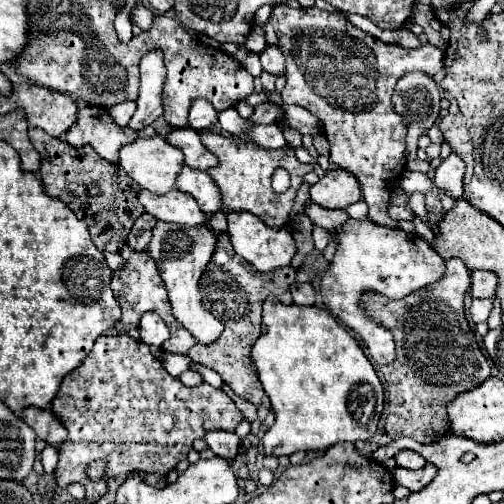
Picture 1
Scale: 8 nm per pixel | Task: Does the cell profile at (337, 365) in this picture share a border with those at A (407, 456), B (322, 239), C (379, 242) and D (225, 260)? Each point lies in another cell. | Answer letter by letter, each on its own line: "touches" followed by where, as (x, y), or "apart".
A: apart
B: apart
C: touches (337, 319)
D: touches (257, 338)

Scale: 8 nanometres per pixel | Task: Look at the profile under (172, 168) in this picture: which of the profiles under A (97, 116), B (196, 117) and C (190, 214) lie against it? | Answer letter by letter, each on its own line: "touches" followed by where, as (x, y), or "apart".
A: touches (123, 146)
B: apart
C: touches (155, 192)

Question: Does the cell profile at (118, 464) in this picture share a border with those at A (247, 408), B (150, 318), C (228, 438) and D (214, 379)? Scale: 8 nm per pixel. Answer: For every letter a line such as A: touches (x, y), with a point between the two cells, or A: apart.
A: touches (233, 401)
B: touches (143, 342)
C: touches (218, 429)
D: touches (212, 385)

